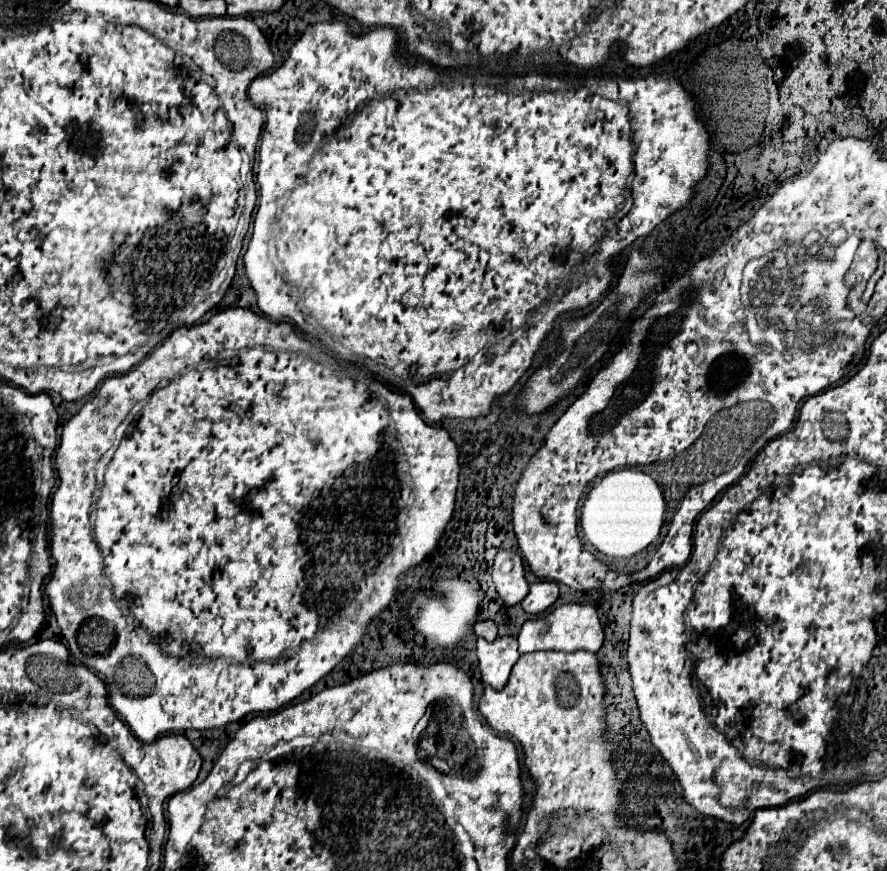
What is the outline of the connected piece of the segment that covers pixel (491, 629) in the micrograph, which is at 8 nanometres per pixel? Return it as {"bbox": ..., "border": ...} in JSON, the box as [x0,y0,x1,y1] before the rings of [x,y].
{"bbox":[474,620,496,642],"border":[[[492,620],[476,622],[474,624],[474,632],[478,634],[478,636],[482,636],[484,640],[488,640],[488,642],[492,642],[494,638],[496,638],[496,624]]]}

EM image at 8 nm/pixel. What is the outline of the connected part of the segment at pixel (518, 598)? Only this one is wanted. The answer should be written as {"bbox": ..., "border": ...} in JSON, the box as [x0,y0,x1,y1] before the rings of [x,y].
{"bbox":[492,550,528,604],"border":[[[500,550],[492,566],[492,582],[498,596],[508,604],[520,604],[526,598],[528,582],[524,578],[522,556],[516,550]]]}

